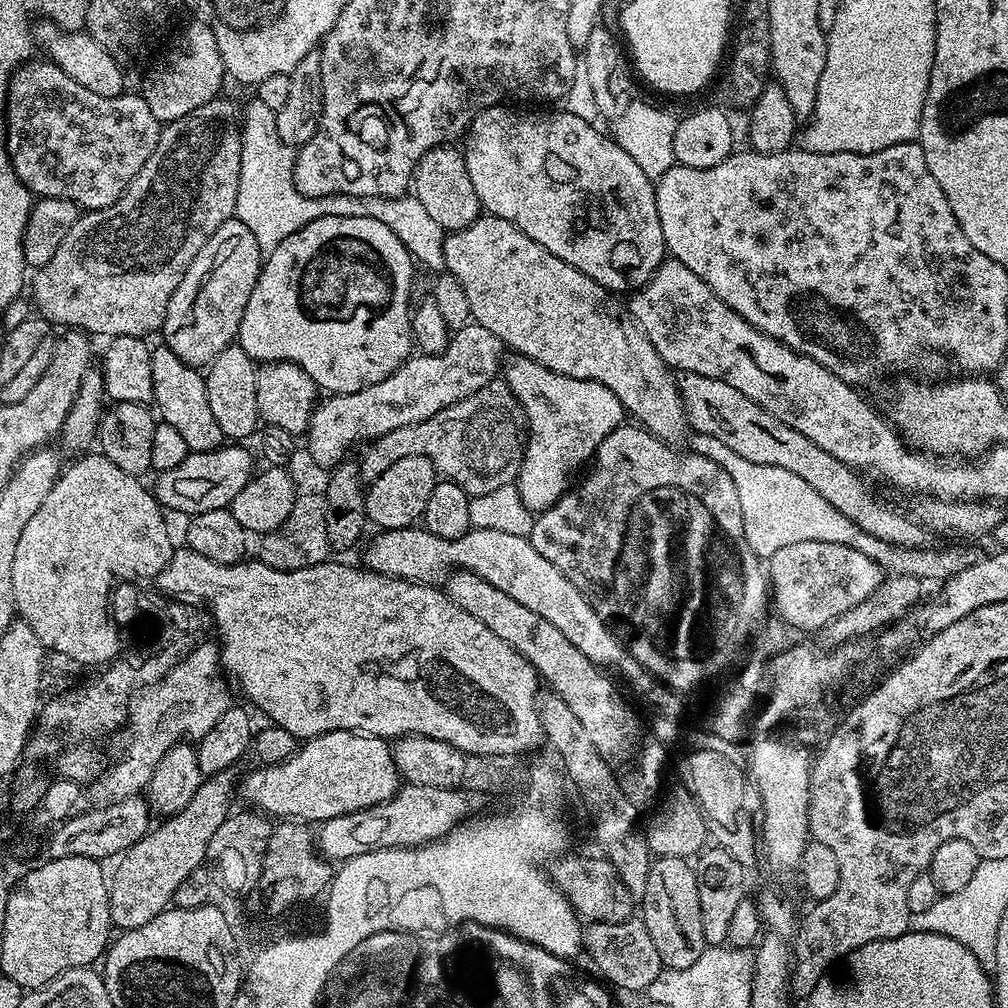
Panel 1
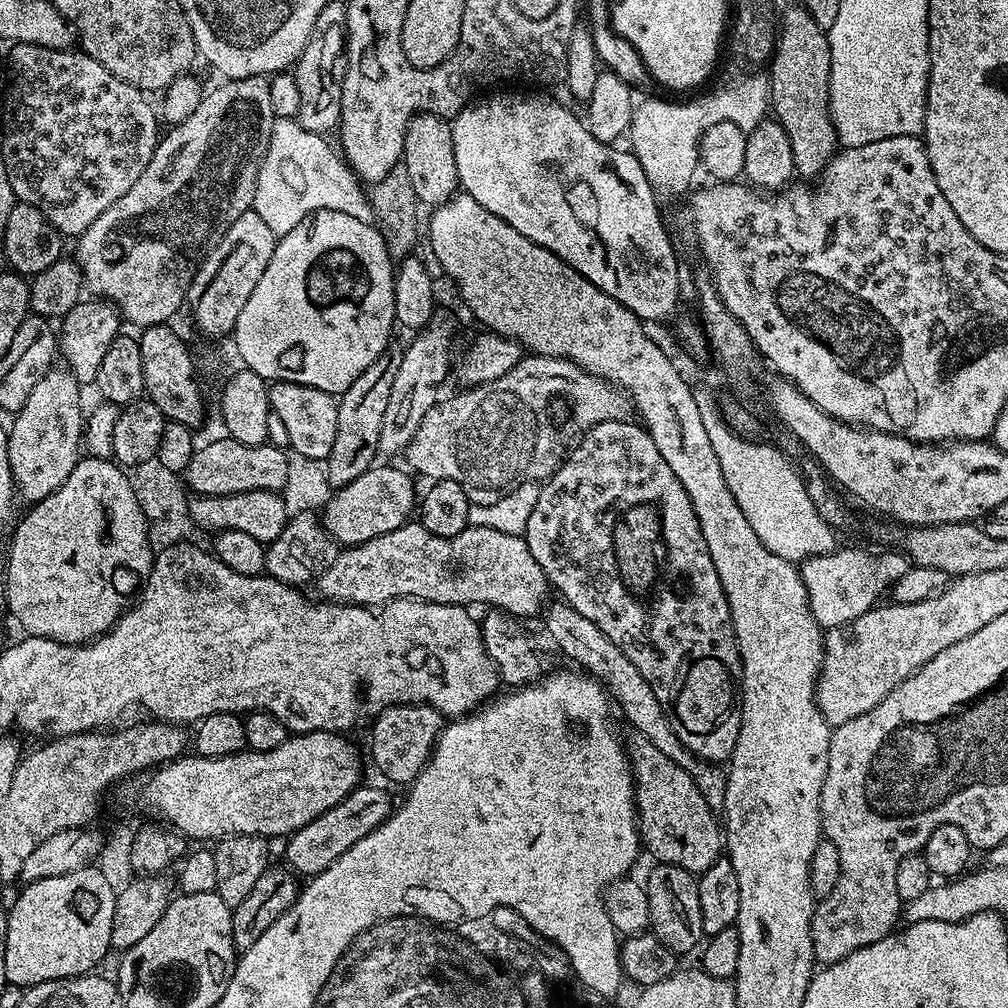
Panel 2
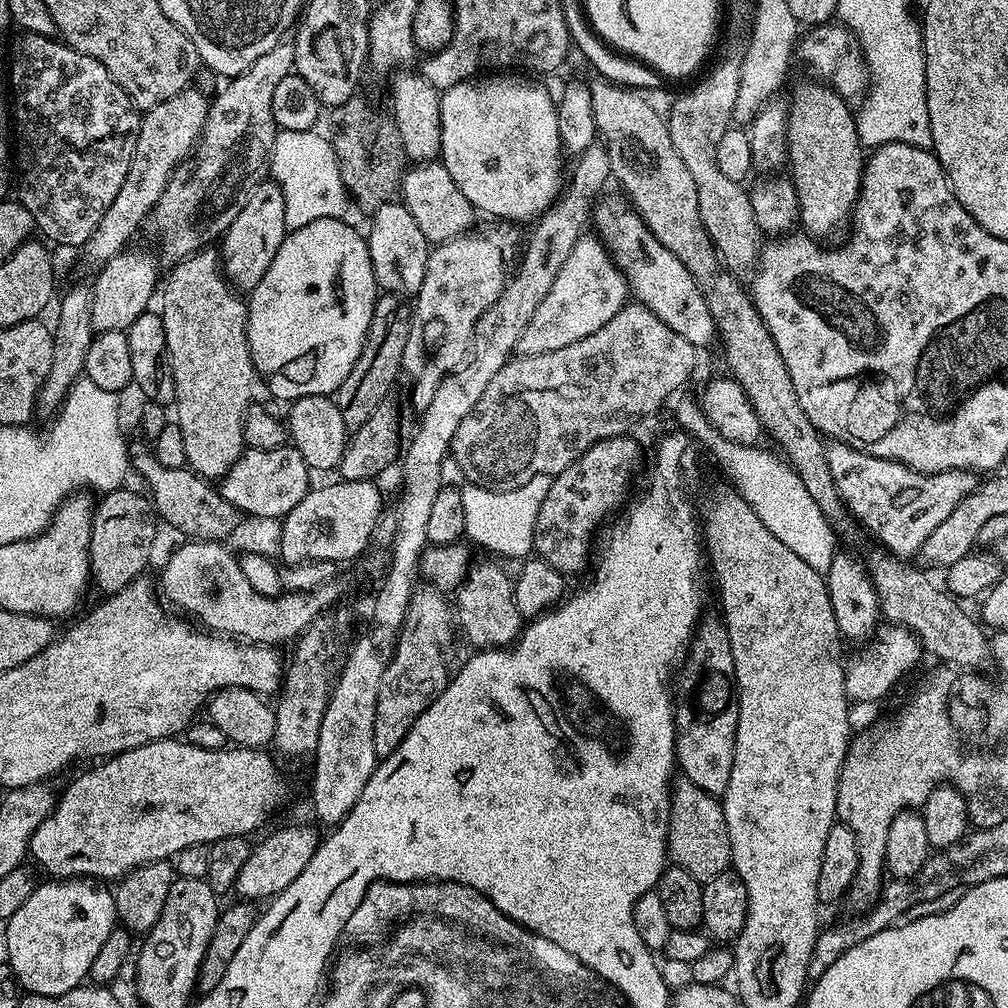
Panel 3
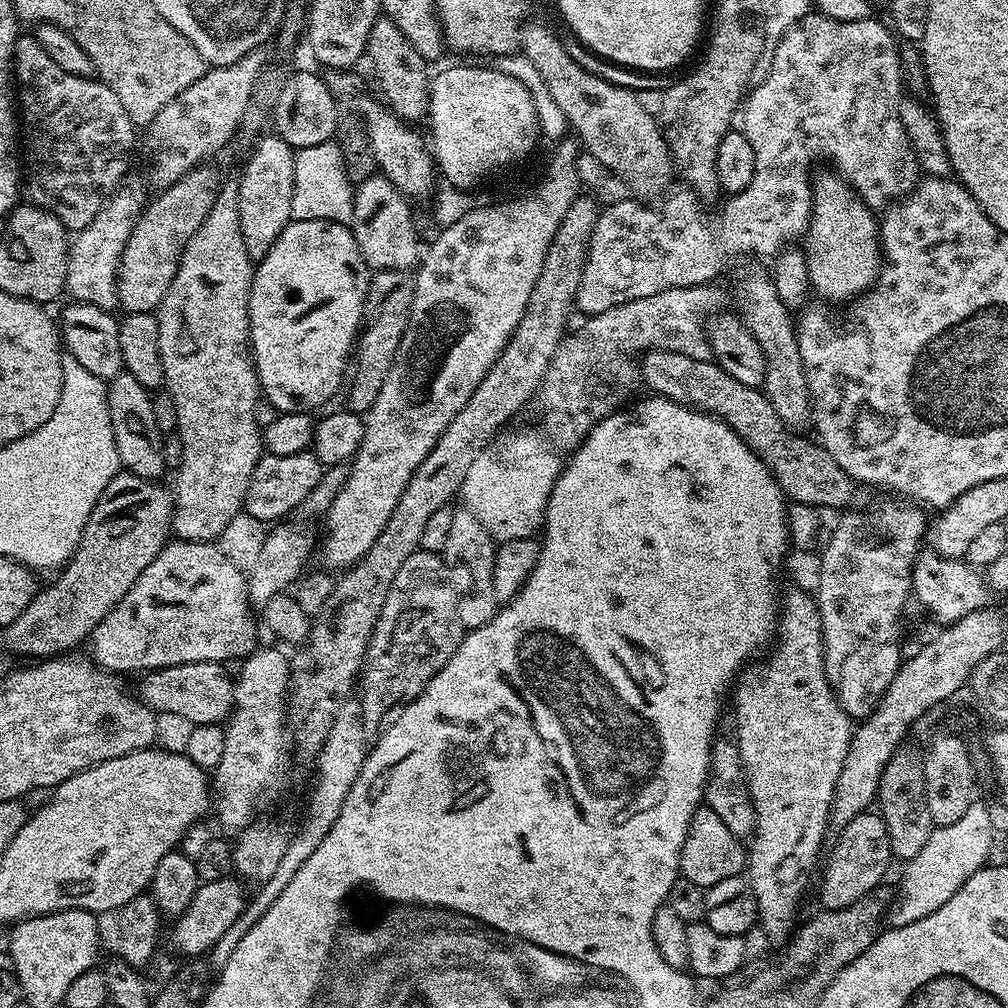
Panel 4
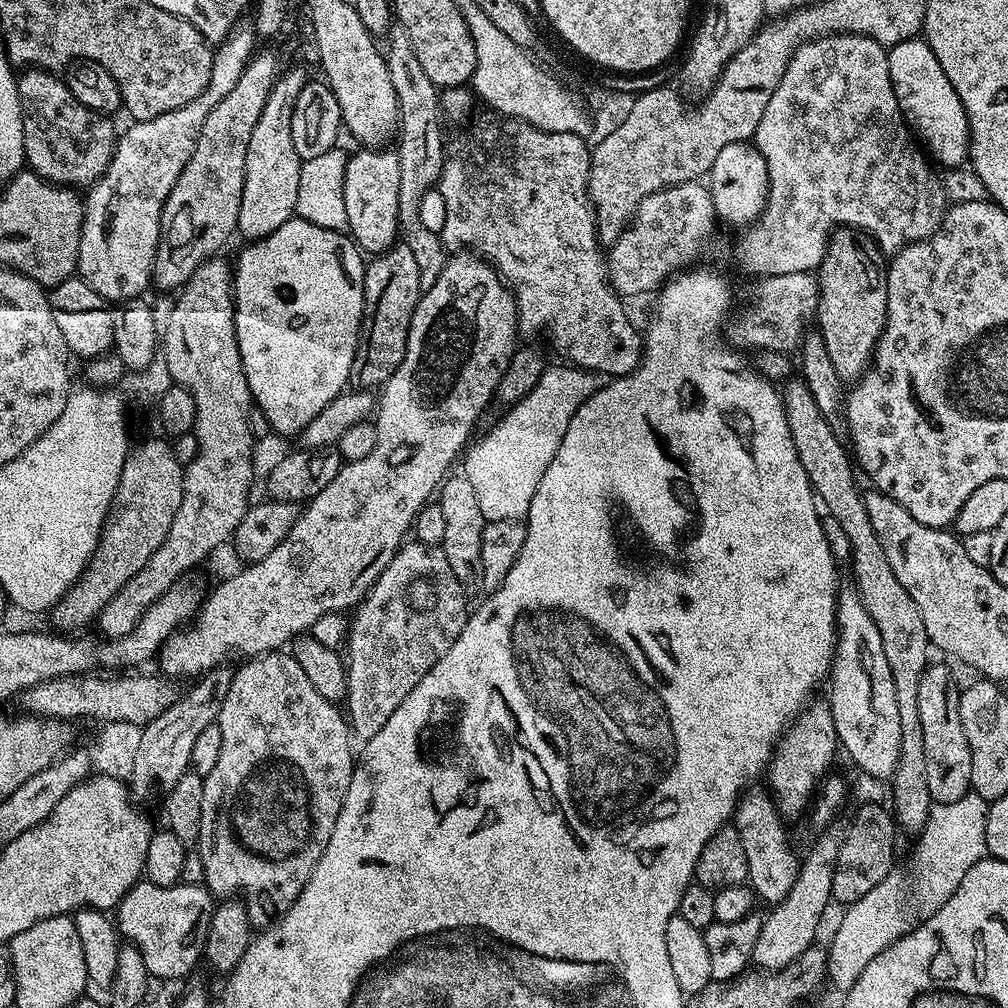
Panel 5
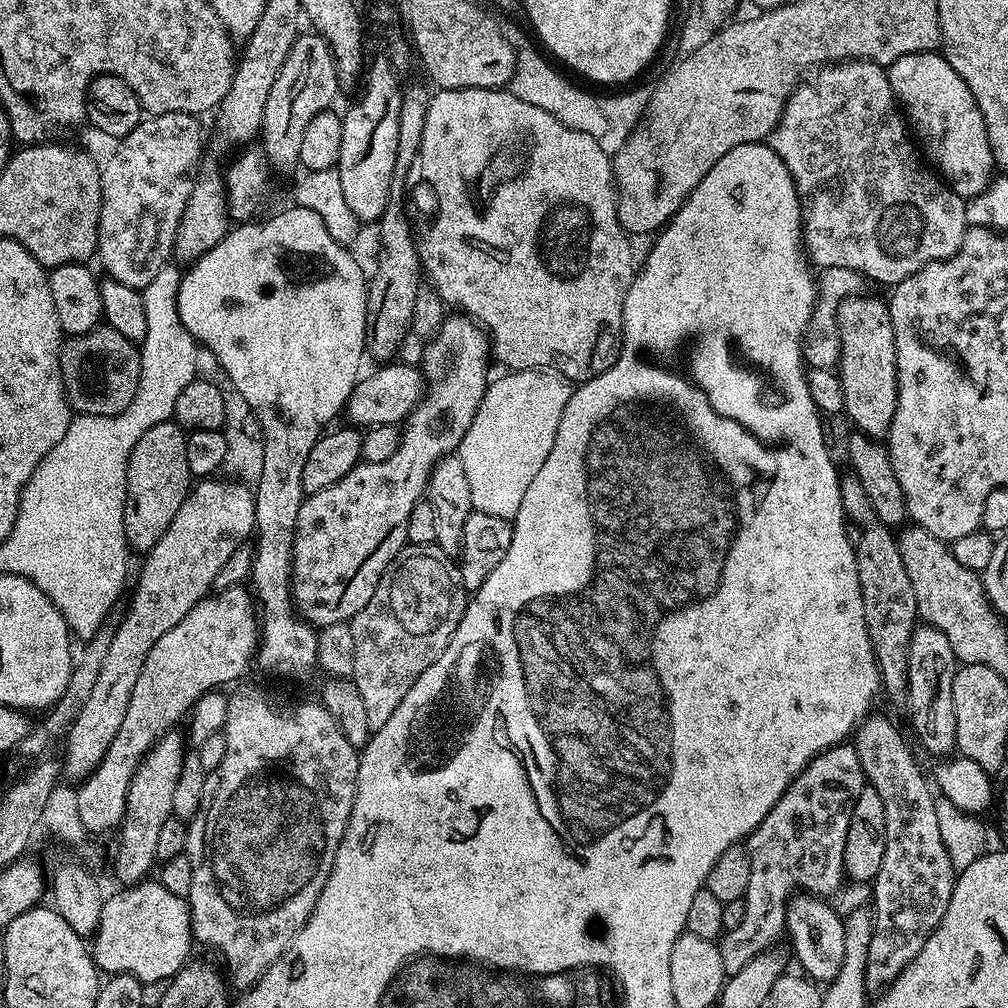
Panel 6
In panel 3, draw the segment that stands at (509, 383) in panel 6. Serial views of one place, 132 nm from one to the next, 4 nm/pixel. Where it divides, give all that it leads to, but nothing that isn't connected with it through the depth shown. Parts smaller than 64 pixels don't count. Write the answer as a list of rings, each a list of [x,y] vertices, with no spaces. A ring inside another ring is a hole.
[[[550,476],[530,478],[526,486],[518,486],[518,490],[505,492],[495,492],[477,484],[465,483],[460,488],[466,515],[465,537],[496,556],[527,557],[533,551],[534,522],[538,522],[538,510],[542,510],[542,502],[545,501],[551,485]]]

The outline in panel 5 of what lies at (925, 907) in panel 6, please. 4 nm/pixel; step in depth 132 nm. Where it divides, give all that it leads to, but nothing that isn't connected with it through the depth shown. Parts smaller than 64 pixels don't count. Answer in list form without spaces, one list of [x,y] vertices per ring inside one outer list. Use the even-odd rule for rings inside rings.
[[[841,587],[836,593],[836,654],[832,658],[832,671],[830,673],[830,685],[832,684],[832,700],[830,707],[832,710],[832,721],[836,738],[841,749],[848,751],[848,756],[865,772],[868,776],[873,776],[876,780],[887,781],[896,773],[898,758],[900,757],[900,747],[902,746],[902,725],[898,723],[898,702],[894,698],[894,678],[890,674],[890,666],[886,666],[886,653],[882,651],[882,634],[878,634],[878,626],[874,626],[874,618],[866,610],[866,606],[860,601],[860,595],[856,593],[855,587]]]

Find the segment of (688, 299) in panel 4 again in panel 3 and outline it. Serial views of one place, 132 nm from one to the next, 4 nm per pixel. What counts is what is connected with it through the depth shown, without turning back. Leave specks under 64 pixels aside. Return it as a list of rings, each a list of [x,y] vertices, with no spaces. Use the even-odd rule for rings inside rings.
[[[629,302],[622,310],[618,310],[618,314],[614,314],[614,318],[610,318],[610,322],[606,322],[606,326],[602,326],[602,330],[598,330],[578,342],[570,342],[570,346],[562,346],[562,350],[550,350],[546,354],[537,356],[517,355],[504,364],[502,370],[498,370],[498,374],[494,374],[490,386],[486,386],[486,394],[482,394],[478,406],[469,416],[462,418],[452,439],[451,459],[456,459],[456,464],[460,467],[461,474],[465,476],[463,479],[467,483],[477,484],[495,492],[518,490],[518,486],[526,486],[526,482],[530,482],[530,478],[557,476],[559,472],[566,470],[566,466],[570,466],[570,462],[574,462],[582,454],[586,454],[586,450],[590,450],[590,446],[594,446],[606,438],[625,435],[632,430],[628,428],[634,427],[643,416],[654,415],[667,402],[668,395],[678,391],[691,378],[692,371],[696,368],[696,356],[698,356],[697,348],[690,342],[686,342],[686,338],[682,338],[682,334],[674,334],[674,330],[670,330],[670,326],[666,326],[666,322],[662,322],[662,318],[654,315],[645,304]]]

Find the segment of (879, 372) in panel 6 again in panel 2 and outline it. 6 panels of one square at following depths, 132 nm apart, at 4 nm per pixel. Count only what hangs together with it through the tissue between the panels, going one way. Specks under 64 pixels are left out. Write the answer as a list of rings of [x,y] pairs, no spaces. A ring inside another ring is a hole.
[[[799,6],[788,8],[784,12],[784,21],[781,19],[778,24],[778,39],[776,41],[776,50],[772,54],[770,61],[770,112],[774,119],[781,124],[783,130],[786,130],[786,135],[790,140],[790,147],[793,151],[795,175],[800,178],[808,178],[804,176],[812,176],[811,178],[819,177],[825,166],[832,161],[832,157],[838,151],[838,141],[836,139],[836,131],[834,130],[834,122],[830,114],[830,66],[832,59],[830,58],[830,46],[828,45],[828,34],[825,29],[818,26],[818,22],[814,22],[814,18],[810,18],[810,14],[806,9]]]

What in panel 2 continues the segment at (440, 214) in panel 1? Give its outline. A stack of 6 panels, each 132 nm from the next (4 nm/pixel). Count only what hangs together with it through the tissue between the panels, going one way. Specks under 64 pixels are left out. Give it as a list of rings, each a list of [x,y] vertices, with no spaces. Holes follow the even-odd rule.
[[[421,112],[413,116],[404,135],[404,155],[402,163],[409,171],[414,184],[414,194],[419,203],[426,206],[445,204],[460,188],[458,162],[454,162],[454,142],[452,125],[445,117]]]

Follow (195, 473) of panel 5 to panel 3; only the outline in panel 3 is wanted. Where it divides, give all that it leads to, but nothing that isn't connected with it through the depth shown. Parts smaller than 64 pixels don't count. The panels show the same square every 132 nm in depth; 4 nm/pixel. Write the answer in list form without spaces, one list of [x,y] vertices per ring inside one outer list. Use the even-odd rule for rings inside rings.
[[[209,246],[181,260],[169,276],[167,273],[162,284],[166,346],[176,387],[174,422],[182,430],[182,438],[186,438],[187,467],[209,482],[219,481],[243,456],[246,447],[244,420],[249,408],[253,407],[252,391],[258,385],[258,373],[248,341],[248,305],[245,297],[228,283],[221,253],[214,249]]]

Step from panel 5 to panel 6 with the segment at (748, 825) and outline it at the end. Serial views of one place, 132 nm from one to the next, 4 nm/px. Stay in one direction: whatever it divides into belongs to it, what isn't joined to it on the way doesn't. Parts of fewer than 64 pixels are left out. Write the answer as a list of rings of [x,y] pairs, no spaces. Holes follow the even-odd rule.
[[[797,894],[788,901],[786,912],[786,936],[792,939],[791,955],[795,963],[796,960],[800,963],[799,971],[815,982],[833,980],[838,970],[842,970],[842,958],[846,958],[845,917],[839,916],[828,903],[819,896]]]

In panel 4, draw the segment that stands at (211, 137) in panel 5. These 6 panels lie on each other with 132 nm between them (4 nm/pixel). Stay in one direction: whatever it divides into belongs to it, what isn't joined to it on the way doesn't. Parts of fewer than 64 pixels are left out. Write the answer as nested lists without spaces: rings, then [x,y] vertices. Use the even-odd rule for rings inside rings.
[[[209,166],[192,168],[178,182],[163,189],[156,197],[149,199],[144,205],[144,211],[140,213],[138,222],[130,234],[130,242],[126,242],[126,250],[122,252],[118,274],[116,275],[116,302],[125,313],[151,312],[155,313],[159,308],[162,298],[166,298],[166,290],[170,290],[170,282],[174,282],[174,274],[178,274],[178,262],[182,258],[182,250],[186,250],[186,242],[202,226],[210,206],[214,206],[216,193],[222,187],[222,179]]]

